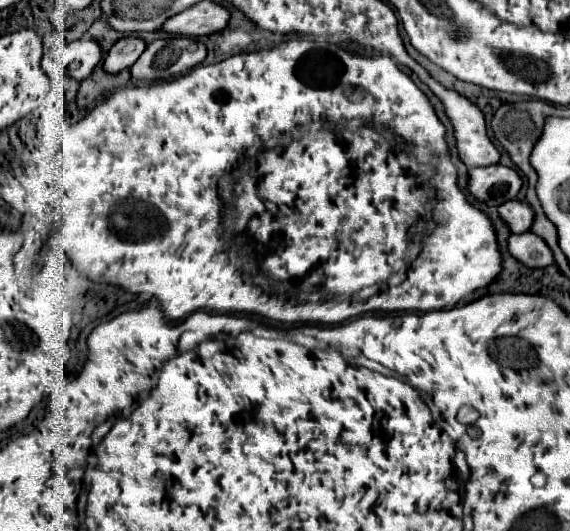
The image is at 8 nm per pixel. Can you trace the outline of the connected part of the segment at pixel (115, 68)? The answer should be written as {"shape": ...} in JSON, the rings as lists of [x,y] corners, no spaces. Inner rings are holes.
{"shape":[[[133,36],[121,38],[111,46],[107,58],[103,60],[103,70],[109,74],[121,72],[129,68],[143,54],[143,50],[145,50],[145,42],[141,38],[133,38]]]}

